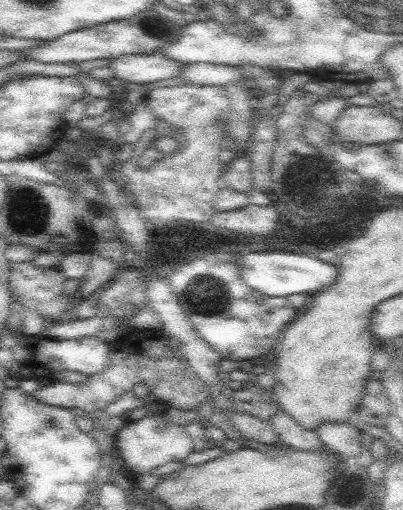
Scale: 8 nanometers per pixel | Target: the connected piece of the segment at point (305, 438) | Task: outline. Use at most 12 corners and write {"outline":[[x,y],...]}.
{"outline":[[280,407],[270,422],[282,444],[296,450],[328,449]]}

